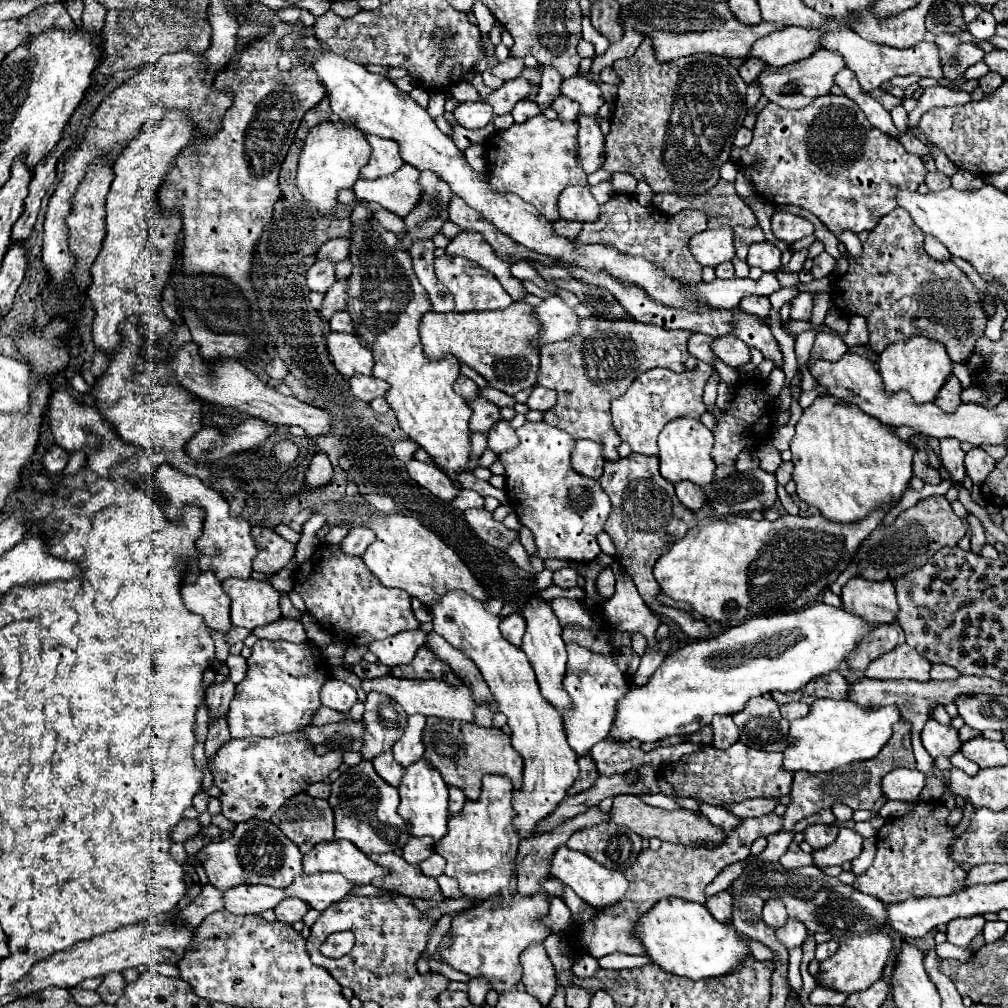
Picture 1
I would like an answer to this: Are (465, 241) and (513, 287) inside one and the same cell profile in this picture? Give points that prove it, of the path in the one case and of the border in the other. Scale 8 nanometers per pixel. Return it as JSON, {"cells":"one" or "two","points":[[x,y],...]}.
{"cells":"one","points":[[504,278]]}

